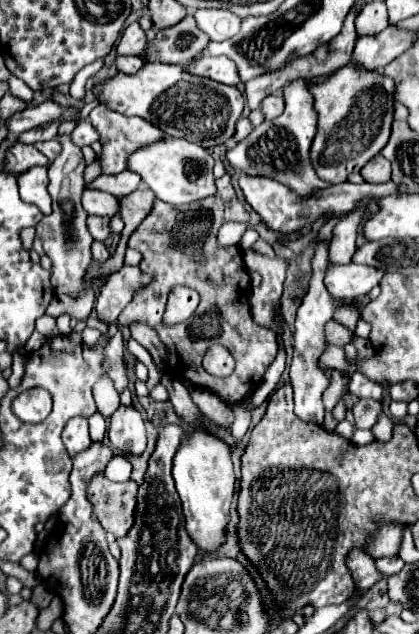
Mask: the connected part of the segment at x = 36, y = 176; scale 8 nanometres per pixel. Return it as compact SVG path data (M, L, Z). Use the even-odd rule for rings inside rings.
M30 169L30 171L22 173L22 175L18 175L18 187L20 187L22 201L34 203L36 207L40 207L40 211L44 215L52 213L50 195L46 191L46 185L48 185L46 169Z

